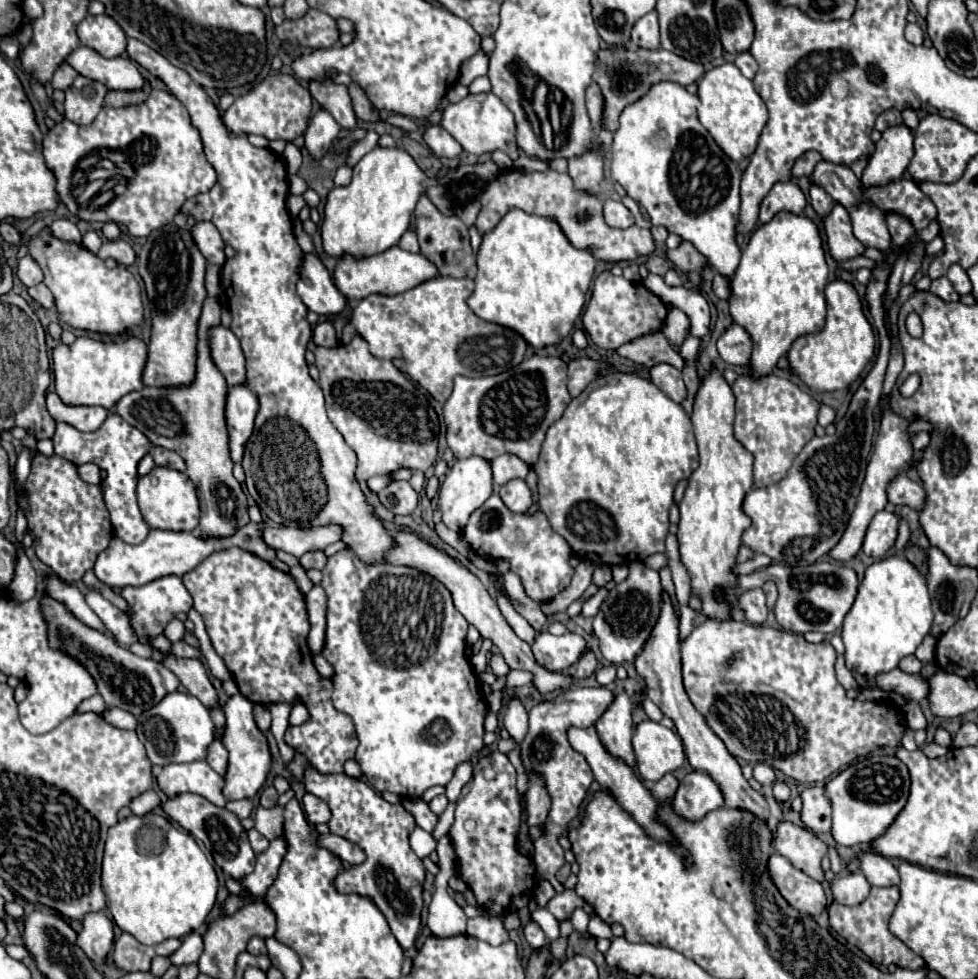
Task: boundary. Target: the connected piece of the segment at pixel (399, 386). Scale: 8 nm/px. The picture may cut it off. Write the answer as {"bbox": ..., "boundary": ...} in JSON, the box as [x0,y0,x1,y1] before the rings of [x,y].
{"bbox":[315,335,439,483],"boundary":[[[355,335],[349,345],[337,345],[333,349],[317,347],[315,365],[321,373],[319,387],[325,393],[327,415],[337,431],[343,435],[345,443],[357,455],[355,477],[365,483],[373,475],[389,475],[397,469],[409,467],[427,471],[437,459],[437,437],[439,437],[439,419],[435,409],[429,405],[427,397],[411,383],[391,361],[381,361],[373,357],[367,349],[367,341],[361,335]]]}

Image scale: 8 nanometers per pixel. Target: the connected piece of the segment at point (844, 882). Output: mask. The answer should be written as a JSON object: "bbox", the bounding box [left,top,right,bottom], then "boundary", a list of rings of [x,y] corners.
{"bbox":[831,873,871,905],"boundary":[[[849,873],[849,875],[841,875],[831,883],[831,891],[835,901],[843,903],[843,905],[859,905],[861,901],[867,899],[871,885],[865,879],[863,873]]]}

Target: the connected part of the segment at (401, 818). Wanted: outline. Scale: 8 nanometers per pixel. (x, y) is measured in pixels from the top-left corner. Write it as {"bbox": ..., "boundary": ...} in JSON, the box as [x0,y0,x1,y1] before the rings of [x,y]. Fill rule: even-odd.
{"bbox":[305,767,425,949],"boundary":[[[307,767],[305,789],[329,805],[333,813],[329,821],[331,833],[357,843],[367,853],[365,863],[353,865],[337,875],[335,887],[341,893],[359,893],[371,897],[385,915],[397,943],[403,949],[413,947],[421,925],[421,885],[425,881],[425,867],[409,847],[409,833],[415,829],[415,819],[403,811],[403,805],[387,803],[373,787],[361,779],[347,777],[345,773],[321,775],[313,767]]]}

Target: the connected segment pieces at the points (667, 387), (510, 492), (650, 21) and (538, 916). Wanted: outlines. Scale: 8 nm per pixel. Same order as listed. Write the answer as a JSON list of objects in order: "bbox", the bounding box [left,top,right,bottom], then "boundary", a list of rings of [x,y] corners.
[{"bbox":[651,363,687,403],"boundary":[[[659,363],[655,365],[651,371],[651,381],[663,389],[675,403],[681,403],[685,397],[687,397],[687,389],[685,389],[685,383],[681,379],[681,371],[667,365],[667,363]]]},{"bbox":[499,479,533,513],"boundary":[[[513,479],[511,483],[499,487],[499,495],[503,503],[515,513],[525,513],[533,505],[533,493],[523,479]]]},{"bbox":[631,11,659,49],"boundary":[[[651,11],[647,15],[643,15],[633,31],[631,31],[631,43],[635,47],[643,47],[643,49],[659,49],[659,23],[657,23],[657,11]]]},{"bbox":[531,909,559,941],"boundary":[[[535,909],[535,911],[531,911],[531,919],[535,923],[539,923],[539,927],[545,931],[545,935],[547,935],[549,941],[553,941],[553,939],[559,937],[559,923],[557,923],[557,919],[547,909]]]}]

